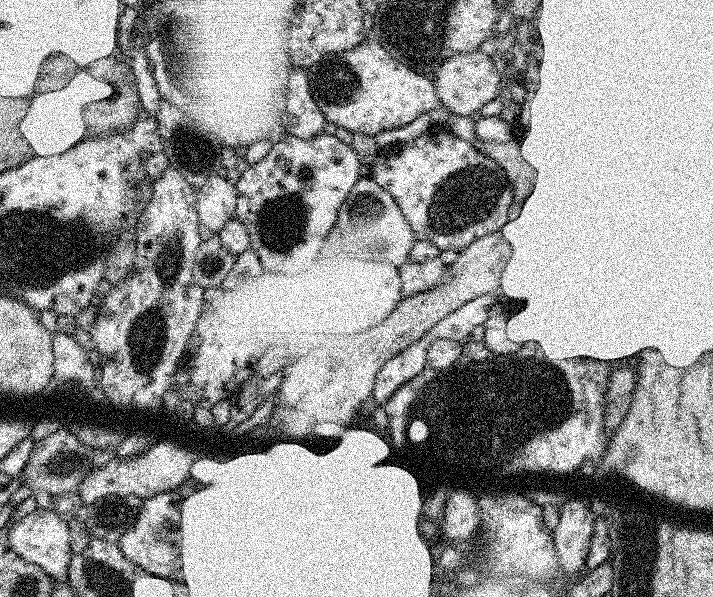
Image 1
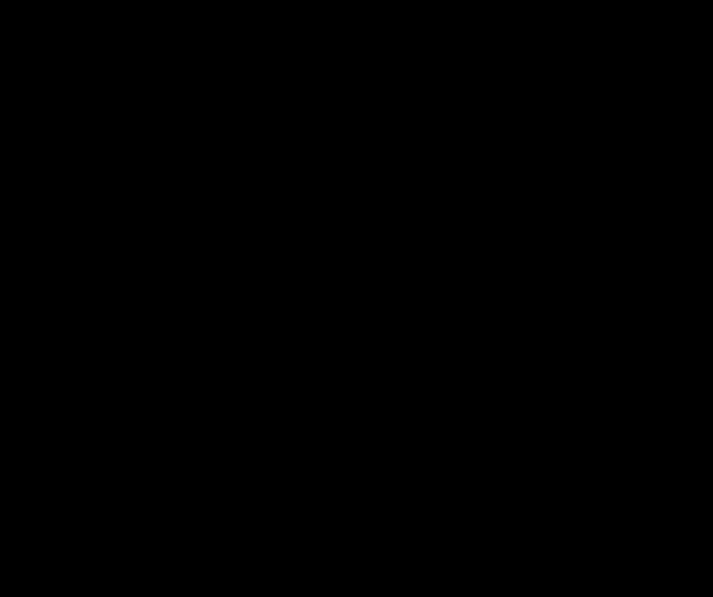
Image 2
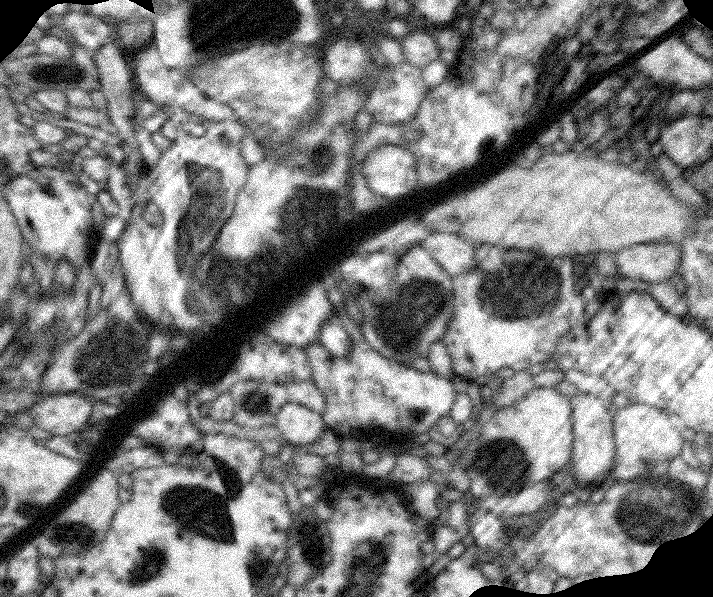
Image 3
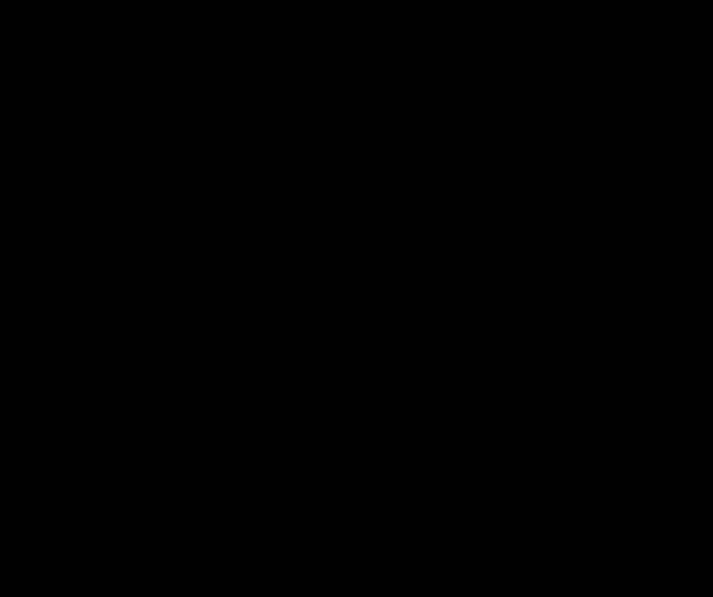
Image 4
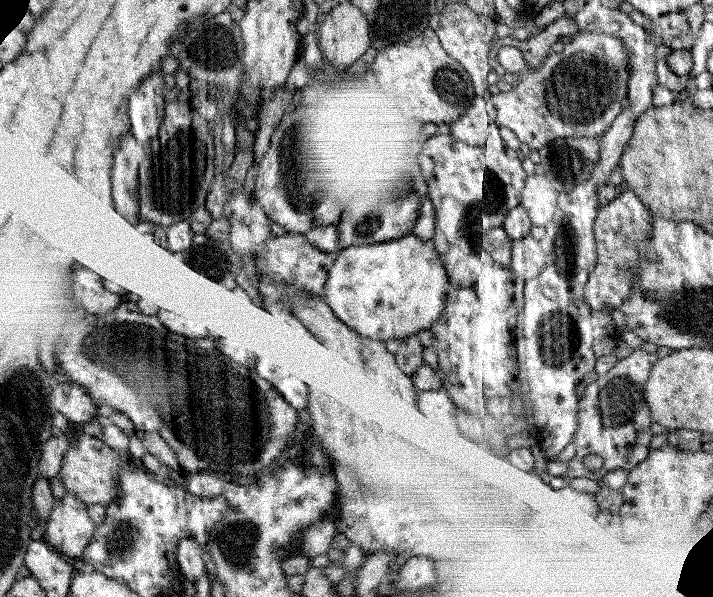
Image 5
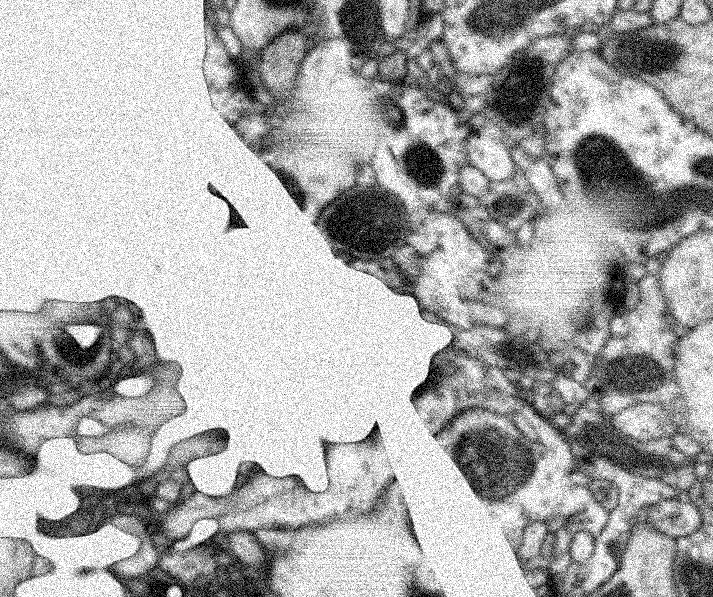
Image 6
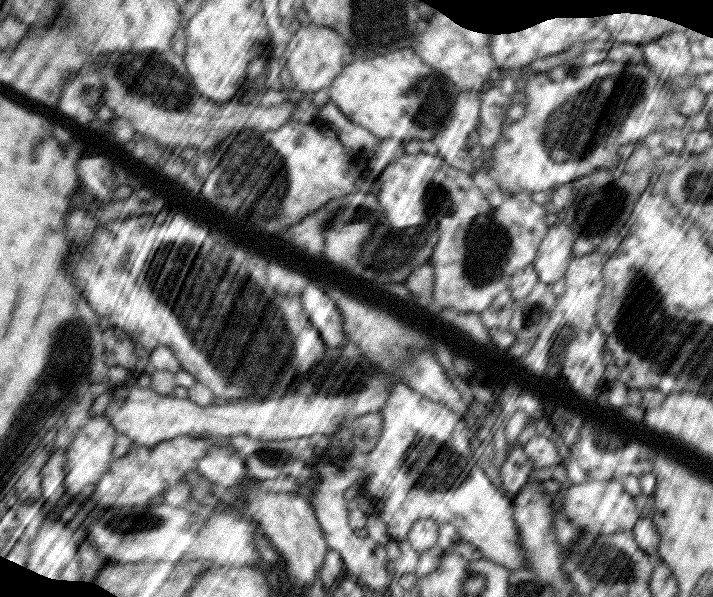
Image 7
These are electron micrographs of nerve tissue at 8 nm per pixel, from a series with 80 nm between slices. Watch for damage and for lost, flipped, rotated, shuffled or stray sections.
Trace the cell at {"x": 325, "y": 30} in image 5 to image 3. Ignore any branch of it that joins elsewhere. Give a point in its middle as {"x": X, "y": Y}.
{"x": 592, "y": 447}

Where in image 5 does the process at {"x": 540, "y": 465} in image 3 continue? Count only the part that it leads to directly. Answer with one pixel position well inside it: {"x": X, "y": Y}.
{"x": 424, "y": 82}

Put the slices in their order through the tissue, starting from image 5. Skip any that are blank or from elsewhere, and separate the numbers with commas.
5, 1, 7, 6, 3

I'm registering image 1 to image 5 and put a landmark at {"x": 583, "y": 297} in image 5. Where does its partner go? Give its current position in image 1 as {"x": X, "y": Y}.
{"x": 138, "y": 282}

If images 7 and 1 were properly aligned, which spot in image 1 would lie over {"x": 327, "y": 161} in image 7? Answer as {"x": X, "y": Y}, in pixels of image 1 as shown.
{"x": 411, "y": 164}

